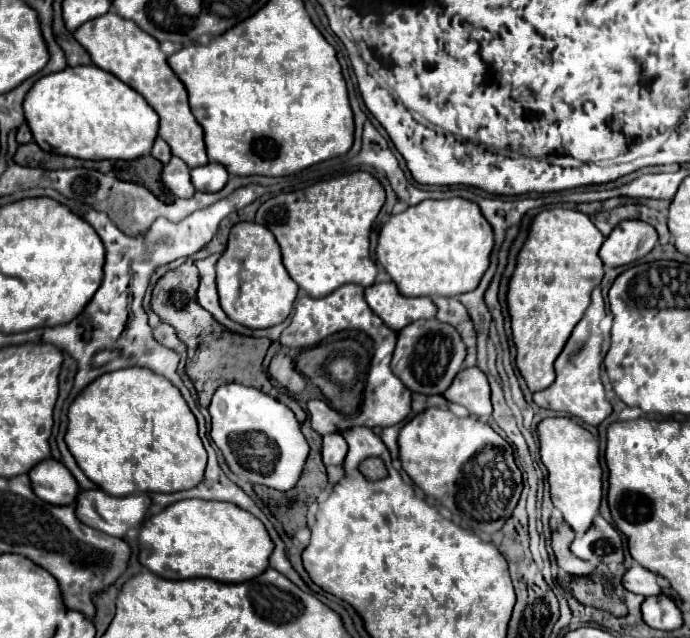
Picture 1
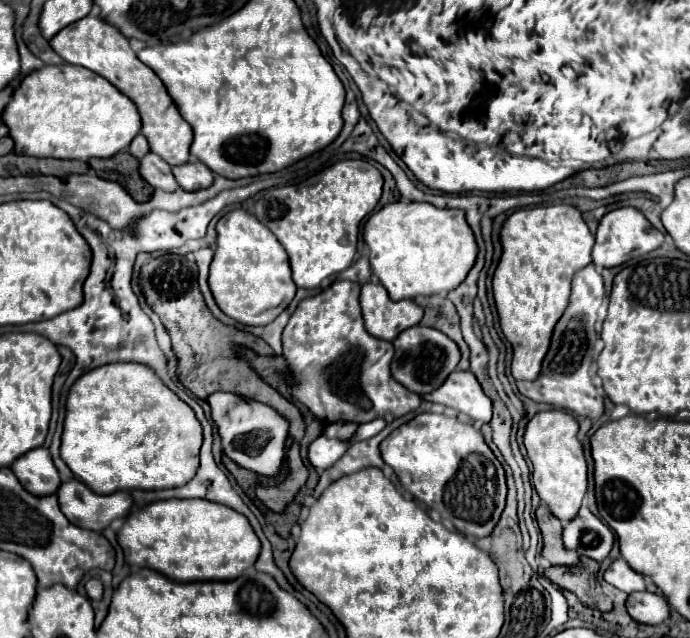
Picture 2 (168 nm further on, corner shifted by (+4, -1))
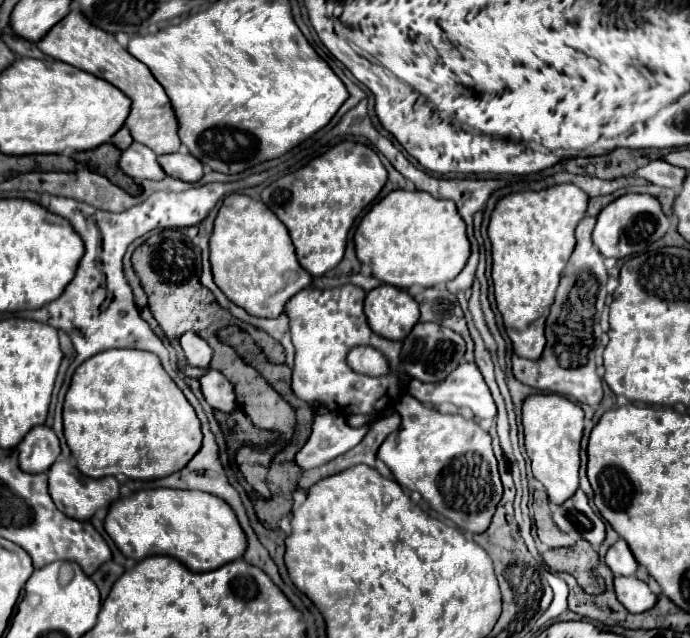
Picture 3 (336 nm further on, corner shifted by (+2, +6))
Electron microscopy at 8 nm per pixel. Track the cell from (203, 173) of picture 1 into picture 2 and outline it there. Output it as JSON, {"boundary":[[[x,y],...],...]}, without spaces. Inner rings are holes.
{"boundary":[[[186,161],[182,165],[176,165],[172,167],[172,173],[184,191],[198,191],[212,183],[210,169],[200,161]]]}

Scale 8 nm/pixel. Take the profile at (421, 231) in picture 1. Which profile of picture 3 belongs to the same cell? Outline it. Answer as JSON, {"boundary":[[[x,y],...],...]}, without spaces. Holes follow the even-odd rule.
{"boundary":[[[394,190],[388,196],[384,196],[380,202],[376,202],[358,224],[354,234],[354,244],[356,244],[358,260],[370,266],[372,274],[380,282],[392,284],[396,288],[410,288],[412,284],[420,284],[420,286],[436,286],[440,282],[446,284],[464,270],[470,258],[466,224],[458,216],[456,206],[450,200],[438,200],[428,192],[420,192],[420,190]]]}

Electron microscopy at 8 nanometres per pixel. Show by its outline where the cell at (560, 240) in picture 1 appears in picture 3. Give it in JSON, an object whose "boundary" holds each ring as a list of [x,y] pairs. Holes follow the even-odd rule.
{"boundary":[[[560,184],[542,192],[522,192],[522,194],[510,194],[502,198],[490,218],[488,226],[488,236],[492,242],[492,280],[494,280],[494,296],[496,296],[496,306],[502,314],[504,328],[508,338],[512,340],[514,352],[520,358],[526,360],[538,360],[546,338],[544,338],[544,324],[550,314],[550,306],[554,302],[554,294],[560,284],[562,270],[566,268],[576,236],[574,230],[578,222],[586,216],[586,204],[588,204],[588,194],[576,188],[574,184]]]}

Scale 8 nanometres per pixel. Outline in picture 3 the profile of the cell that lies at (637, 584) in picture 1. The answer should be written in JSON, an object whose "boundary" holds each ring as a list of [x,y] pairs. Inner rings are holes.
{"boundary":[[[618,540],[614,546],[610,546],[610,550],[606,552],[606,564],[614,572],[614,576],[634,576],[638,570],[638,562],[634,560],[624,540]]]}

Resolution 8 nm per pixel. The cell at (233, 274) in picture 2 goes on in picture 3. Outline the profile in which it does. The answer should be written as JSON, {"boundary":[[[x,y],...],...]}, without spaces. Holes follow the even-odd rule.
{"boundary":[[[244,194],[226,196],[218,210],[214,232],[210,236],[210,264],[212,264],[214,282],[226,294],[226,298],[236,306],[244,308],[248,314],[260,318],[276,318],[284,310],[286,302],[298,290],[306,288],[312,282],[312,276],[298,264],[286,226],[262,202],[252,200],[250,196]]]}

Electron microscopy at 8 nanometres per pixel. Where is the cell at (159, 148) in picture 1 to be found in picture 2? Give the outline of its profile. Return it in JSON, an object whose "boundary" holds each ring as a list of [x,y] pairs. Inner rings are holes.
{"boundary":[[[136,135],[136,137],[132,139],[132,143],[128,145],[128,151],[130,151],[130,155],[134,155],[136,159],[140,159],[142,155],[146,155],[146,153],[148,153],[148,143],[146,143],[144,135]]]}

